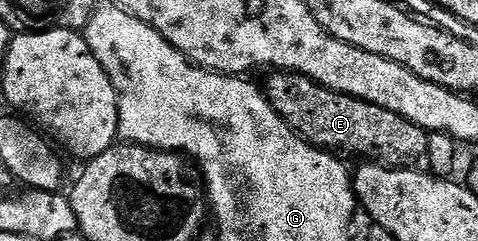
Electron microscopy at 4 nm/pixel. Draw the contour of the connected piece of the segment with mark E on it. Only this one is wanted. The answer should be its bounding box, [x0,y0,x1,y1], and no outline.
[262,70,429,170]

